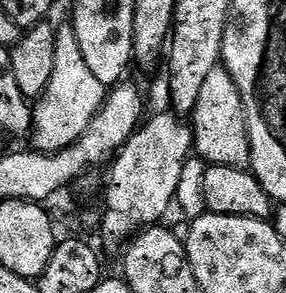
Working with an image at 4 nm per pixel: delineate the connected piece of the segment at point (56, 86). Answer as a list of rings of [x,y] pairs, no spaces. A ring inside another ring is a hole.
[[[59,24],[57,30],[56,68],[52,70],[52,79],[48,79],[48,87],[44,87],[32,105],[33,148],[40,153],[55,153],[76,143],[76,139],[90,129],[92,119],[102,109],[108,96],[108,87],[92,75],[80,51],[73,24]]]

